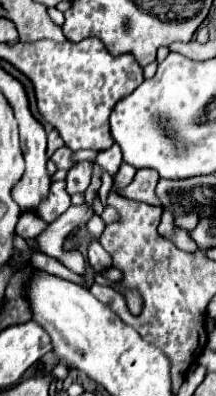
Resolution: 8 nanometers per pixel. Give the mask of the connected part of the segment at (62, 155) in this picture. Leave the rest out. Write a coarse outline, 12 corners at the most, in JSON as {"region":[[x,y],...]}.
{"region":[[59,147],[51,161],[69,171],[73,161],[73,151],[69,147]]}

